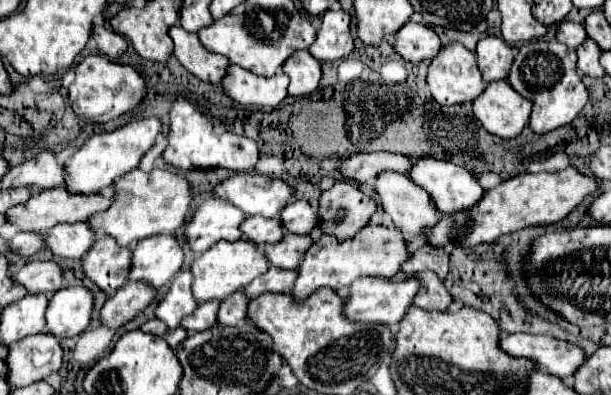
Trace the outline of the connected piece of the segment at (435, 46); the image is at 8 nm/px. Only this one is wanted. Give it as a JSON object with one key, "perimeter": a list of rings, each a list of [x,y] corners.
{"perimeter":[[[410,20],[406,22],[406,26],[402,26],[402,30],[398,30],[394,48],[404,60],[422,62],[438,56],[438,52],[442,50],[442,40],[434,32],[434,28]]]}

